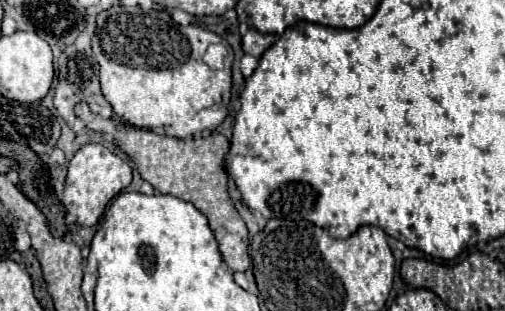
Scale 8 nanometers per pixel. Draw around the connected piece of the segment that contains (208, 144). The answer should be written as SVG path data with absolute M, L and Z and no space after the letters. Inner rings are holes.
M90 111L84 115L84 121L88 127L92 127L98 133L102 131L110 133L114 137L114 143L136 163L142 179L146 179L156 191L180 197L184 201L192 201L194 207L208 217L210 227L214 229L218 239L222 259L232 271L244 273L250 267L248 229L228 195L230 175L226 171L224 157L230 151L230 141L224 135L212 133L208 137L196 137L196 139L194 137L174 139L132 125L118 123L114 119L102 119L100 115Z

